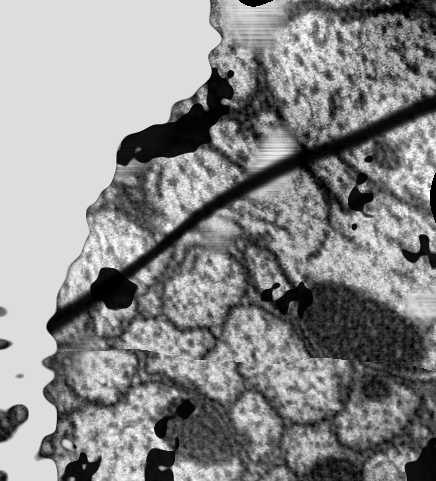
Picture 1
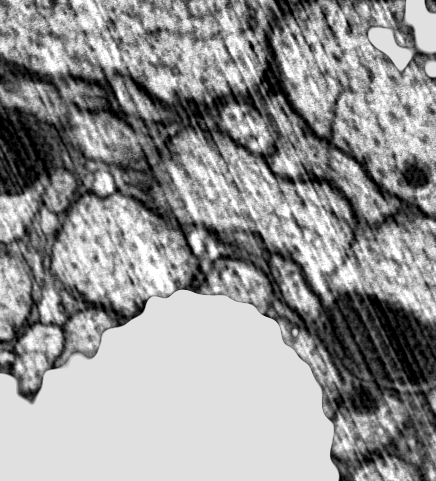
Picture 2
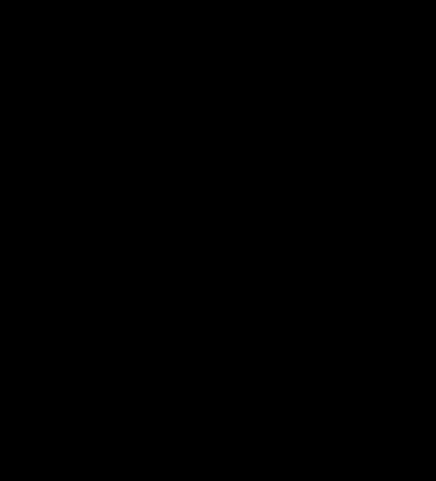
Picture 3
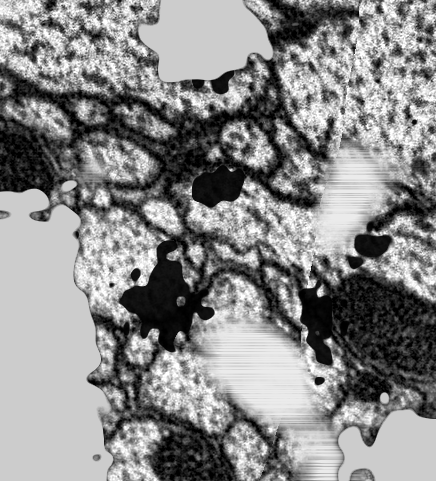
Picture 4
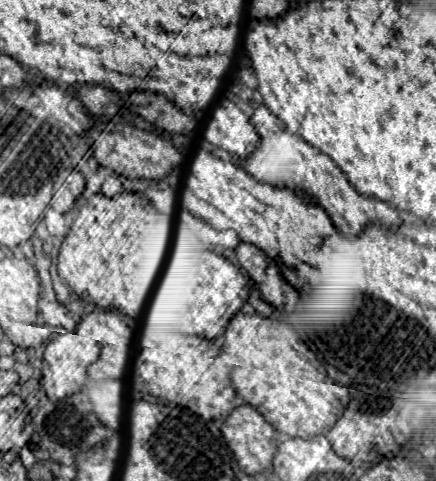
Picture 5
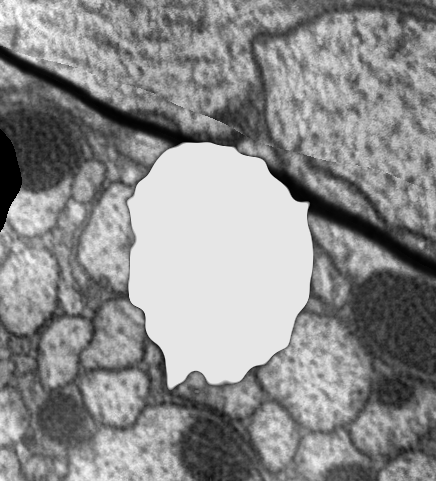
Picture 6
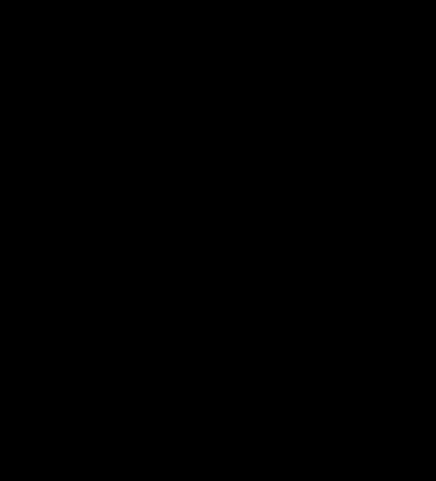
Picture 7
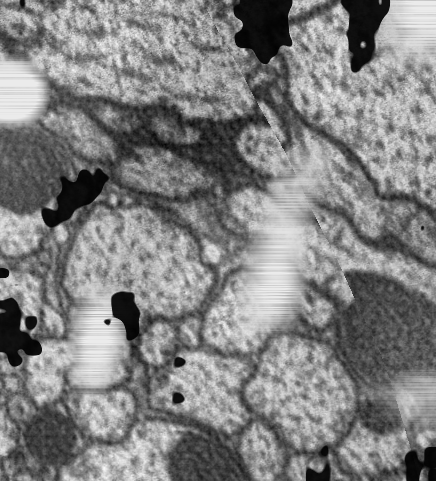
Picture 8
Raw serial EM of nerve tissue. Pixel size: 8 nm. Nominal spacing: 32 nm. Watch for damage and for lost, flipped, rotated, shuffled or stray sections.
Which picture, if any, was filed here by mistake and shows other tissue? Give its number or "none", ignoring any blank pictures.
none

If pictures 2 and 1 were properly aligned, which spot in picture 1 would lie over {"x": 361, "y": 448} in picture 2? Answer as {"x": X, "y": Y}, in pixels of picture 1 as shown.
{"x": 373, "y": 437}

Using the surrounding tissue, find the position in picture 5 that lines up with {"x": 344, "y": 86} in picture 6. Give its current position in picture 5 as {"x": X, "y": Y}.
{"x": 339, "y": 71}

